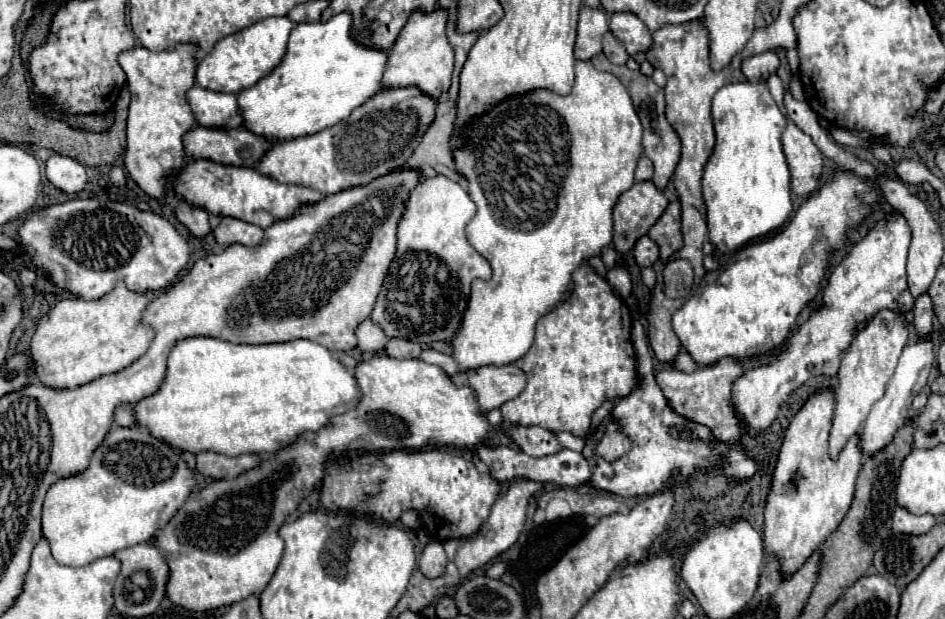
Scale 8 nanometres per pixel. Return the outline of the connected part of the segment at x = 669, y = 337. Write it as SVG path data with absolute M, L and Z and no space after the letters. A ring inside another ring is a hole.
M657 281L655 289L651 291L651 299L649 299L649 311L647 311L649 333L647 333L647 337L649 337L649 343L651 343L657 359L663 363L671 363L681 347L681 343L671 327L671 315L681 305L683 305L681 299L663 297L663 281Z

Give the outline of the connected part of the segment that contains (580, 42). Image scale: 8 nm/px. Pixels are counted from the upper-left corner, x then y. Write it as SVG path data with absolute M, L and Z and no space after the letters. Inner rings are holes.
M583 7L579 13L575 57L589 61L597 53L601 53L601 39L607 31L609 31L609 25L607 25L605 13L601 9Z

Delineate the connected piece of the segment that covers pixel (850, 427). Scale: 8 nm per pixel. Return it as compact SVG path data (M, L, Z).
M883 309L867 323L863 331L857 333L851 347L845 351L839 367L839 389L835 391L835 415L829 435L831 459L837 459L839 451L845 447L851 435L857 435L861 431L873 403L883 397L887 389L887 381L891 379L897 367L897 359L907 343L907 337L909 331L903 317L897 311Z

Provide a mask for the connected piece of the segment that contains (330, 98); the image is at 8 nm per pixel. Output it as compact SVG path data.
M337 13L325 23L297 23L289 37L287 55L279 67L237 95L247 129L255 131L257 135L267 135L267 139L295 139L299 135L311 135L347 119L353 109L373 97L383 85L381 79L389 53L355 43L351 37L351 25L353 23L349 13Z

